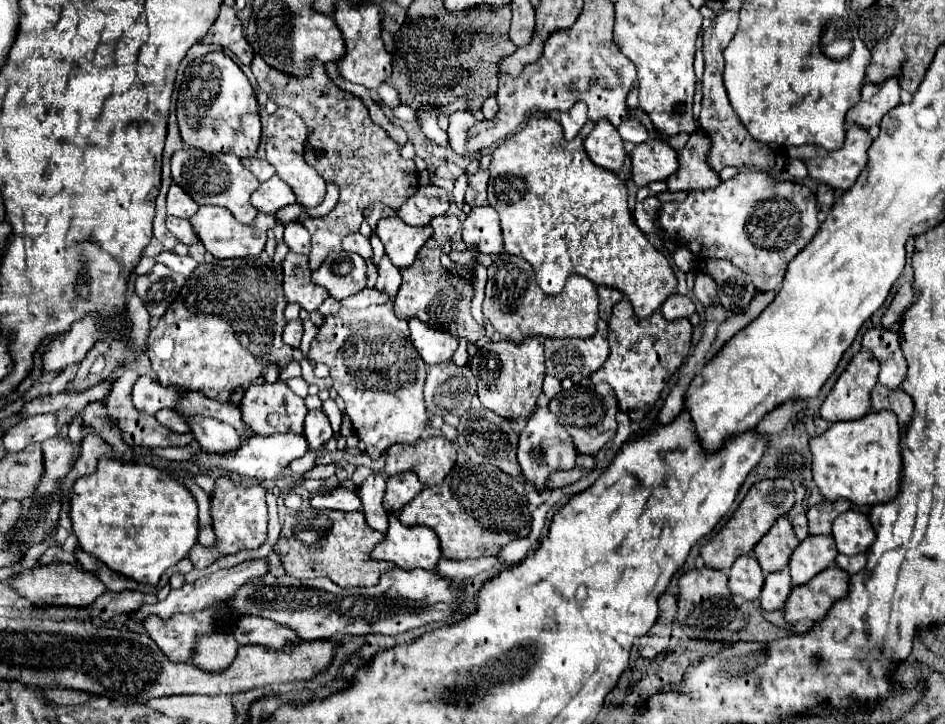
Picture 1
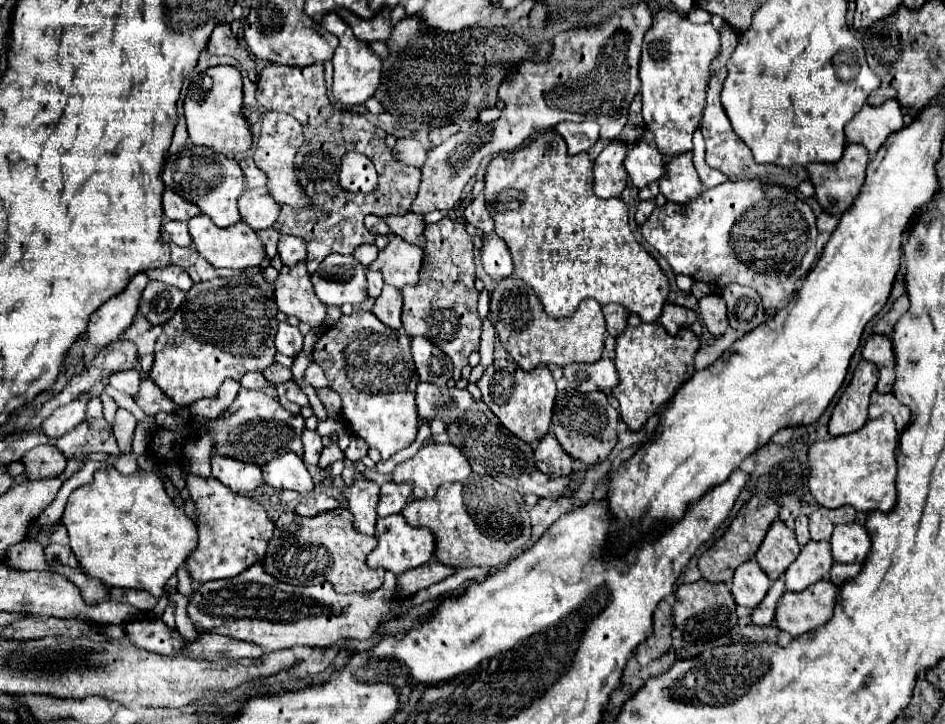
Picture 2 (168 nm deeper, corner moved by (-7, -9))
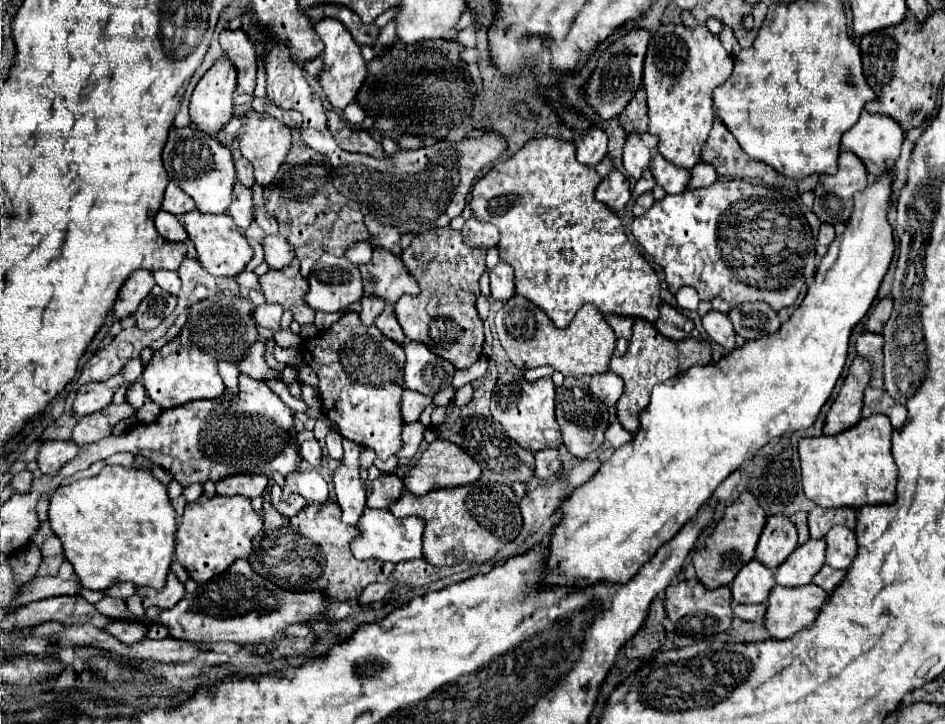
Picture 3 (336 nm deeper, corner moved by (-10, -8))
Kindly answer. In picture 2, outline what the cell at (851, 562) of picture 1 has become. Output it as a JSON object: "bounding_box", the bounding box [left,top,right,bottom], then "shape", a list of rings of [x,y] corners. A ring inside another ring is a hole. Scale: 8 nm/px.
{"bounding_box":[829,564,861,588],"shape":[[[833,564],[829,570],[829,580],[839,588],[847,580],[855,578],[861,570],[861,564]]]}

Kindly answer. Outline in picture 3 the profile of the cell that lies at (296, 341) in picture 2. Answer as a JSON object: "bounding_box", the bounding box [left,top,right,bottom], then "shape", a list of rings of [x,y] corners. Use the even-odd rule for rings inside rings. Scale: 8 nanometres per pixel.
{"bounding_box":[254,305,282,331],"shape":[[[262,305],[254,309],[254,319],[258,321],[258,325],[272,331],[280,331],[280,317],[282,317],[282,307],[278,305]]]}

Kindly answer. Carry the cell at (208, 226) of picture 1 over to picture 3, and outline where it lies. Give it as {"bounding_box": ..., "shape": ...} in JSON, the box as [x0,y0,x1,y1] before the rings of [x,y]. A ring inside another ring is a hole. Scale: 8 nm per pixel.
{"bounding_box":[180,209,254,277],"shape":[[[196,209],[182,215],[180,221],[196,245],[198,261],[208,273],[220,275],[220,277],[234,277],[250,263],[254,251],[248,245],[246,237],[234,229],[234,221],[230,219],[230,215],[210,215],[210,213],[200,213]]]}

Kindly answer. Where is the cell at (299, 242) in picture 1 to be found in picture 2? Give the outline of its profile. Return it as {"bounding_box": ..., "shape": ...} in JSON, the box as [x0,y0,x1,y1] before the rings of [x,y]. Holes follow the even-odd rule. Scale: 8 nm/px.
{"bounding_box":[277,236,307,266],"shape":[[[281,236],[277,242],[277,254],[285,266],[301,262],[307,256],[305,250],[307,248],[303,248],[303,240],[297,236]]]}

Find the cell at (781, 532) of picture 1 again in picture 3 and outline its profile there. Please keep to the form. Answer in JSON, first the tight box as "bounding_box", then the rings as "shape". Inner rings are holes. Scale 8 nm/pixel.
{"bounding_box":[756,515,798,569],"shape":[[[772,515],[766,521],[762,537],[756,547],[756,559],[768,569],[778,569],[798,547],[798,533],[790,519],[784,515]]]}

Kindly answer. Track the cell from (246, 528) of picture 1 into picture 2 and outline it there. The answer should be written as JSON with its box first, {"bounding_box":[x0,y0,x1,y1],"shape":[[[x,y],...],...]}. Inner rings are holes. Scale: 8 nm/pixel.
{"bounding_box":[185,472,273,584],"shape":[[[191,472],[187,474],[187,490],[195,504],[195,524],[199,532],[197,548],[185,560],[185,566],[193,580],[203,584],[207,580],[231,578],[263,558],[267,540],[273,532],[273,522],[259,502],[249,496],[231,492],[219,484],[219,480],[199,478]]]}

